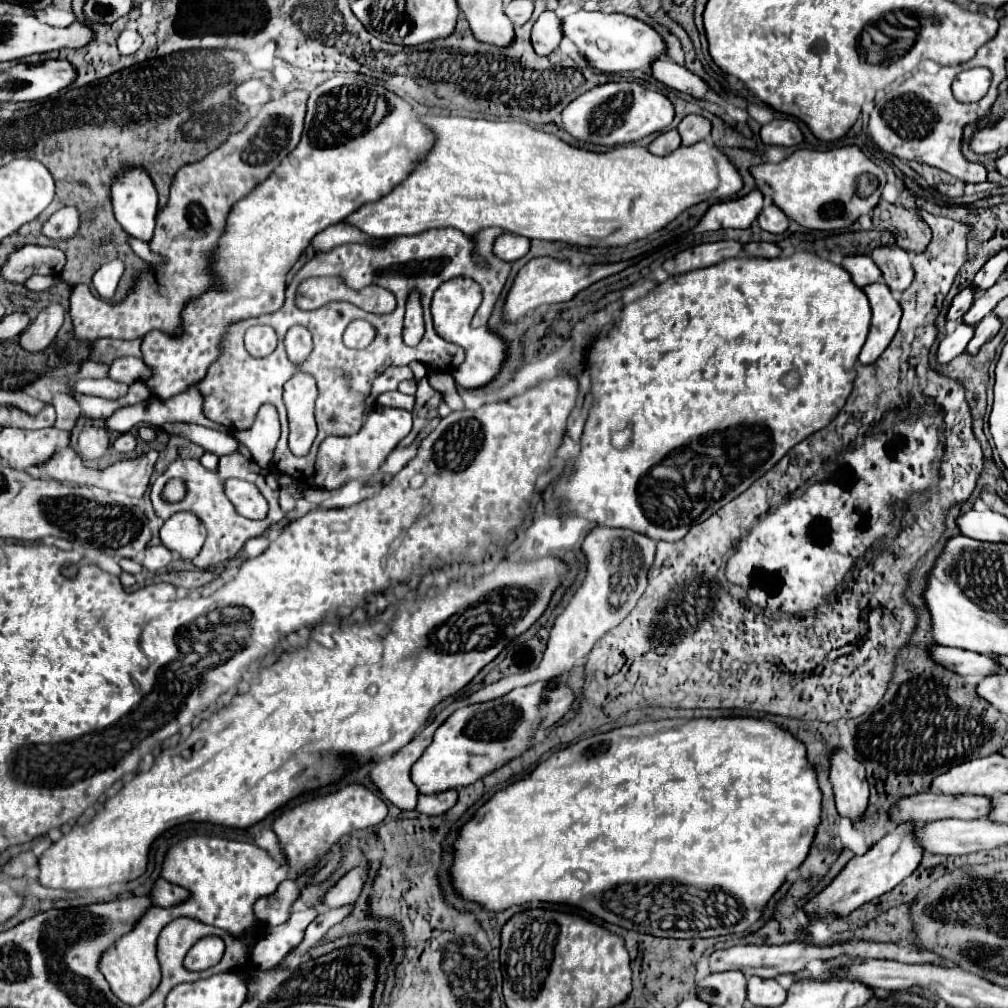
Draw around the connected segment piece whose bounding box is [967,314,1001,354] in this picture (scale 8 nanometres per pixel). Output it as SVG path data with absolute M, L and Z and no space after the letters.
M995 314L985 316L985 318L975 326L975 336L973 336L973 340L969 342L967 352L969 352L969 354L977 352L985 342L989 342L989 340L999 332L999 328L1001 328L1001 320L999 320Z

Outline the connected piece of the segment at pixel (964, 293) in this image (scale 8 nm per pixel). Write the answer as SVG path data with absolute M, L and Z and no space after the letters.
M969 286L969 288L963 288L963 290L953 298L953 304L951 304L951 308L949 308L947 318L949 318L949 320L961 320L961 318L967 314L967 310L971 308L971 304L975 302L977 294L979 294L977 288L971 288L971 286Z

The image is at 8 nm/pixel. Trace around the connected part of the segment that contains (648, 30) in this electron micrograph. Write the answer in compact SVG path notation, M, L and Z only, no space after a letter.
M581 10L563 18L563 32L577 44L581 56L587 58L589 64L601 72L649 72L651 64L667 54L667 44L653 26L625 14L601 14Z

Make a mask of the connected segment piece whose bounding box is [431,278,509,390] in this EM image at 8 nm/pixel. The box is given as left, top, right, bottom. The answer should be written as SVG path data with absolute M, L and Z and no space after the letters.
M453 278L453 280L441 284L441 288L437 288L437 292L433 296L433 304L431 304L435 332L441 338L455 342L457 346L461 346L465 350L465 362L461 364L461 368L457 368L453 372L457 384L463 386L465 390L483 388L491 380L495 380L495 376L501 372L501 368L507 360L507 352L509 352L507 342L499 334L493 334L487 326L483 326L479 330L471 328L471 320L475 316L475 310L481 306L481 300L483 300L483 290L475 280Z

